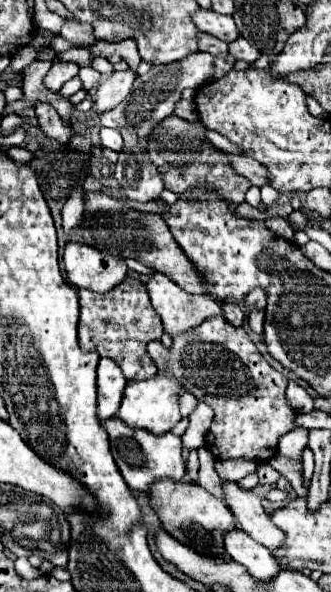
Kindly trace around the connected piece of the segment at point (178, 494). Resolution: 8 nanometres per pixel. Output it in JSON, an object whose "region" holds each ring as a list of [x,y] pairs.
{"region":[[[163,481],[161,485],[153,485],[153,497],[149,497],[153,509],[157,511],[163,529],[171,533],[179,543],[191,547],[201,555],[219,557],[225,553],[225,533],[235,529],[235,515],[227,509],[223,501],[213,497],[197,483],[189,481]]]}

